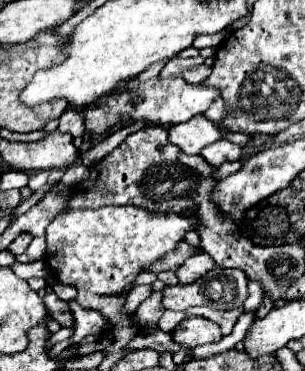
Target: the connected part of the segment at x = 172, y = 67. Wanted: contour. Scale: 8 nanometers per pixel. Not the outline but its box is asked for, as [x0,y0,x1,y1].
[159,55,205,77]

